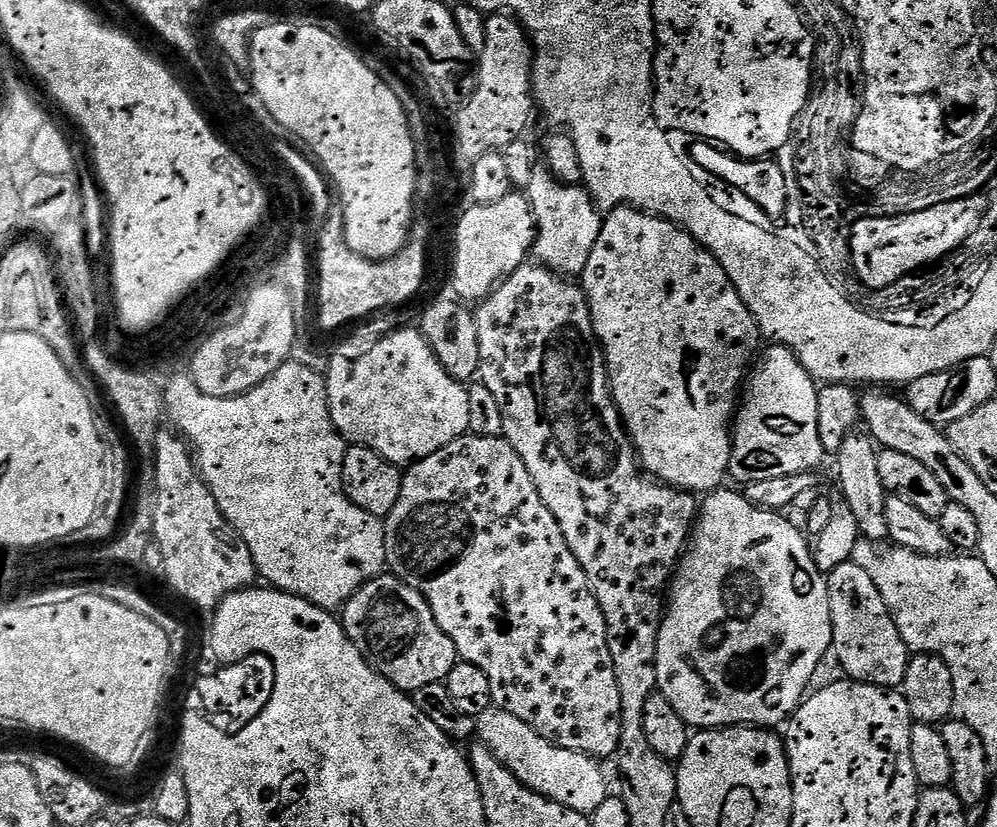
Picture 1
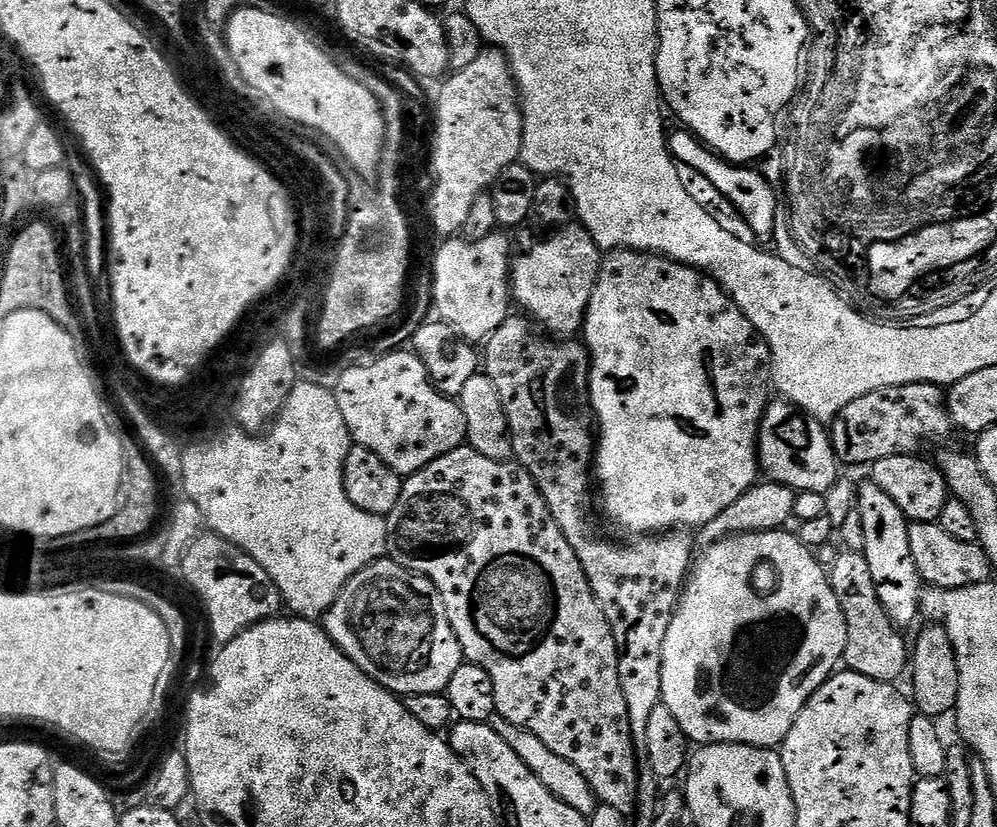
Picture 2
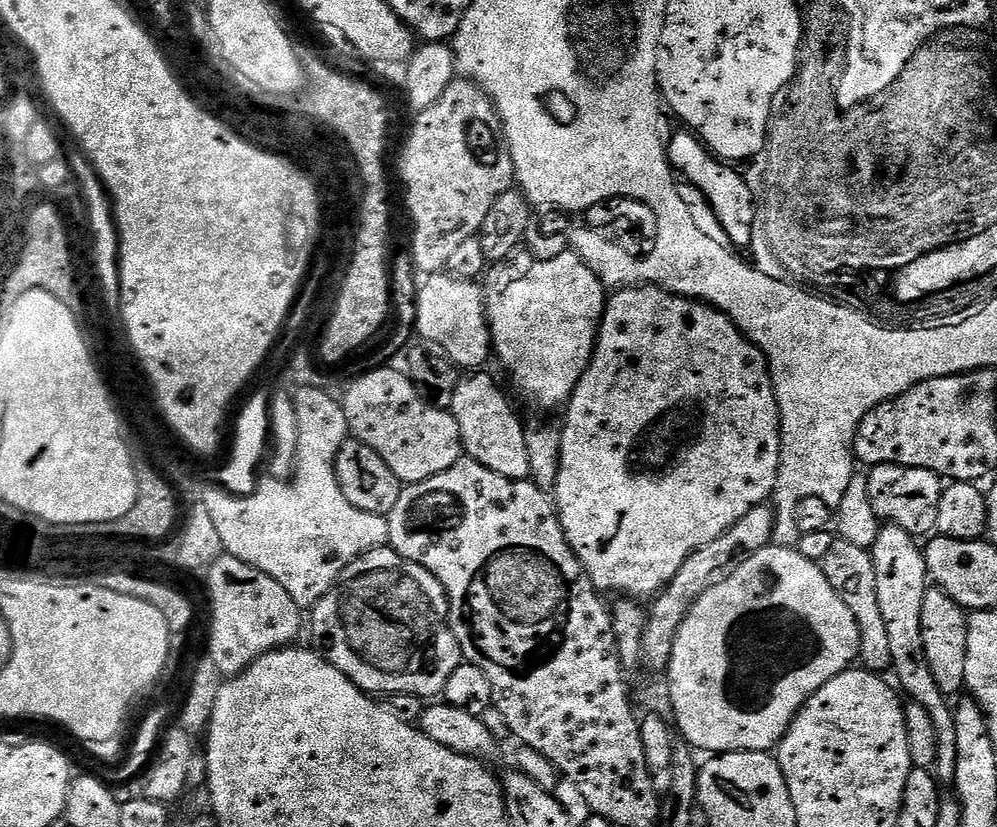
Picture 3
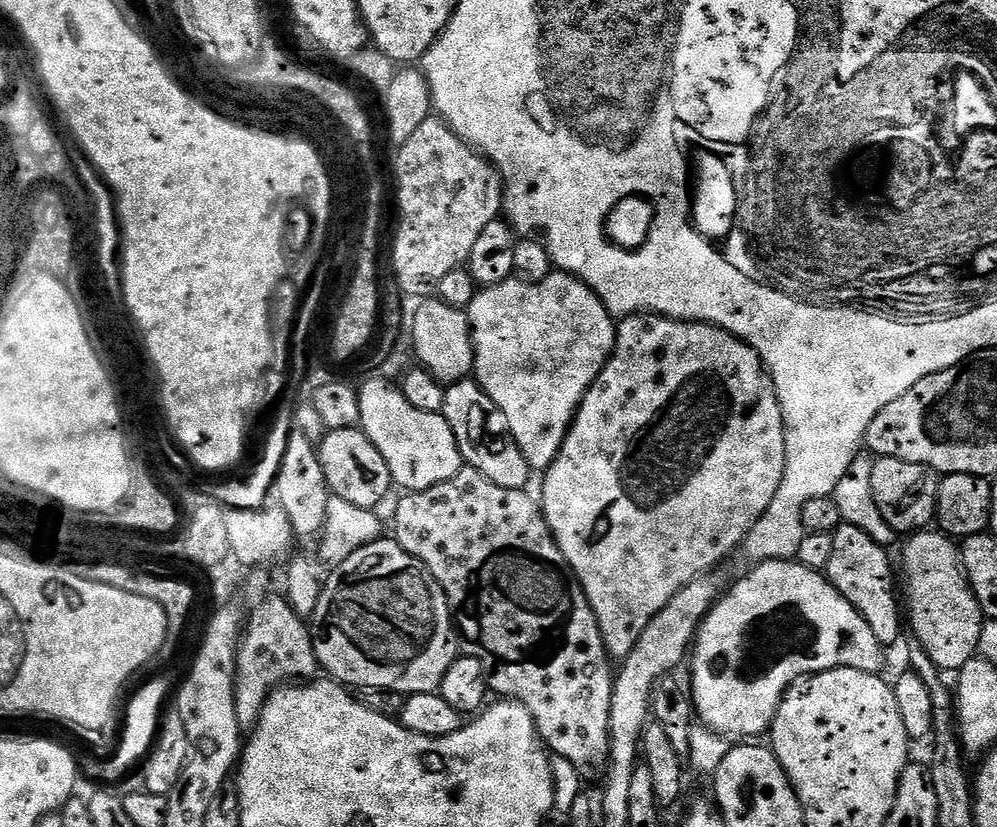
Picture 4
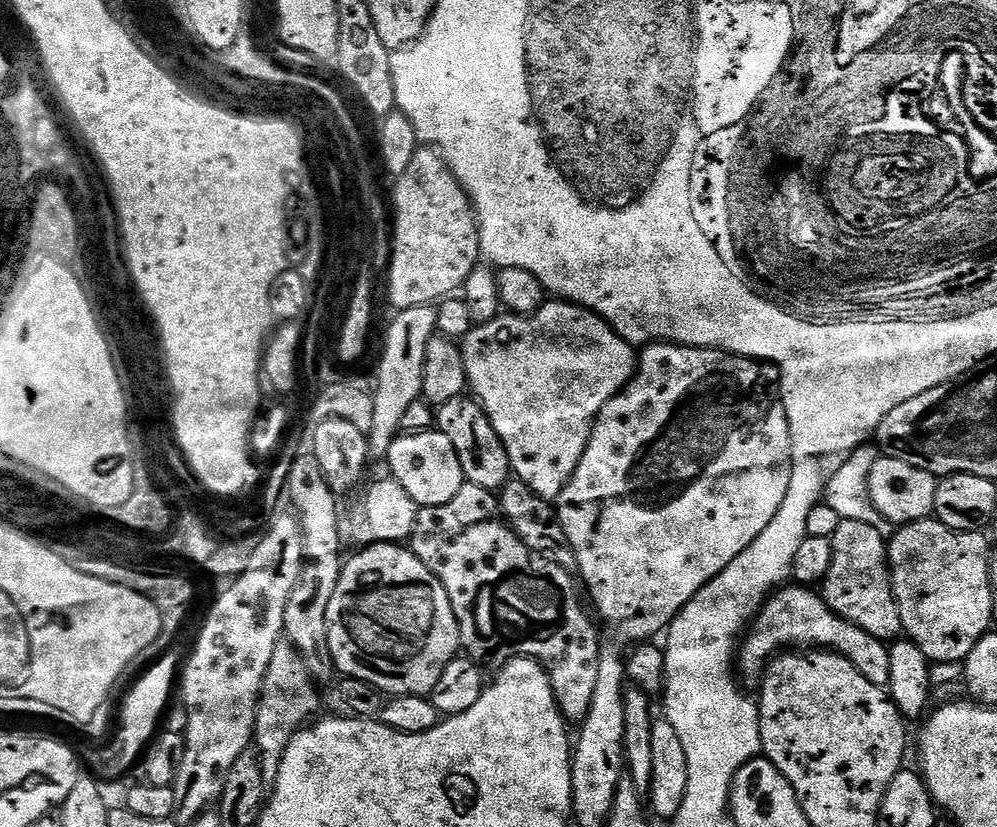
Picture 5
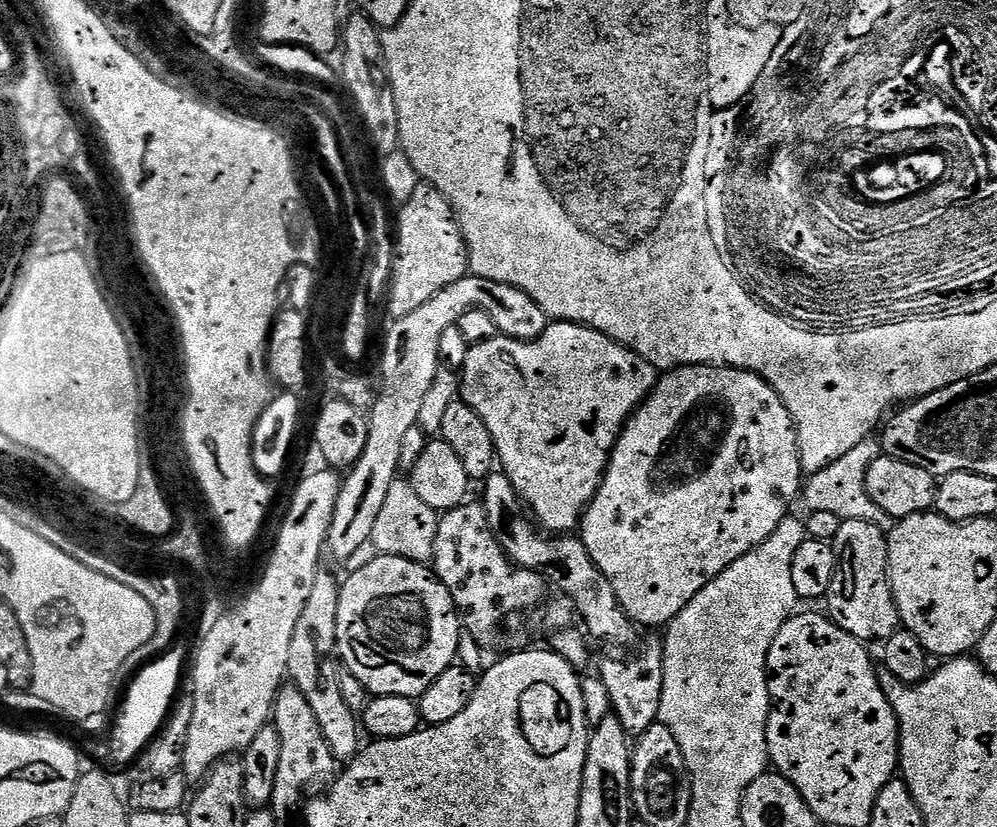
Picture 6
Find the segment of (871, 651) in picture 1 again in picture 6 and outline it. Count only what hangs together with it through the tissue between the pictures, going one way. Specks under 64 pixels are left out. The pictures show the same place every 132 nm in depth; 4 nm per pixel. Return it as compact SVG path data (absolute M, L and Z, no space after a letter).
M843 521L836 535L835 543L844 544L838 552L836 577L826 597L827 615L846 634L865 642L889 640L895 632L901 631L898 606L888 577L888 538L874 522Z

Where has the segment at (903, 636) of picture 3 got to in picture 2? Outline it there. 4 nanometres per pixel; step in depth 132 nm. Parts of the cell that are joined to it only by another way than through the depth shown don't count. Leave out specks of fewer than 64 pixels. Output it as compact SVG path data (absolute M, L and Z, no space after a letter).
M871 482L859 485L854 510L862 522L863 553L870 566L870 578L874 578L874 590L878 590L878 602L882 602L882 610L886 610L897 628L908 630L921 613L919 601L922 595L918 566L914 566L914 558L910 554L910 521L902 514L902 510L898 510L896 503L877 484Z

